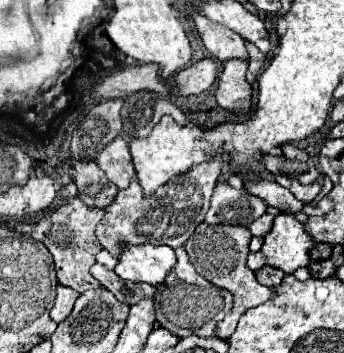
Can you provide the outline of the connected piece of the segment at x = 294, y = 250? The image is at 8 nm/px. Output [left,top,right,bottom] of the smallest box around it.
[262,214,316,274]

